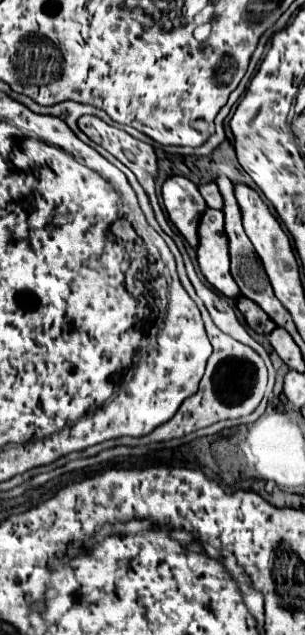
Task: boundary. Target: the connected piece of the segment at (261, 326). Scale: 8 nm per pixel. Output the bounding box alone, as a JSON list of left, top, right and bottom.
[237,296,275,334]

